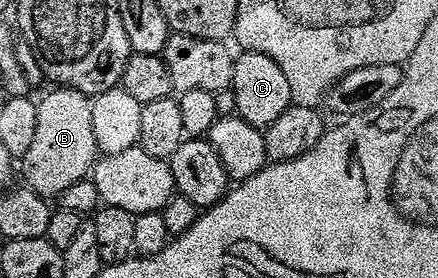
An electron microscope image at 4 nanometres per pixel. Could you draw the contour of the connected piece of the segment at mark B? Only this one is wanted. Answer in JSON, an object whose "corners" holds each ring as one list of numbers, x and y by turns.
{"corners":[[66,87,54,91,56,93,38,102,37,135,33,139,33,147,29,147,21,161,26,188,46,199,59,199,75,184,88,180,100,156,92,98]]}

